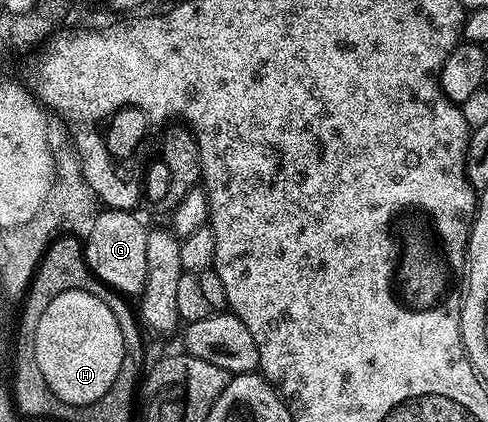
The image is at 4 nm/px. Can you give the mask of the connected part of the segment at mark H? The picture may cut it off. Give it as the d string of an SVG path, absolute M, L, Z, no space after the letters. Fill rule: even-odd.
M66 290L61 292L41 312L41 320L37 320L38 337L35 339L36 368L45 376L45 384L60 400L68 401L72 406L91 406L101 396L108 394L121 372L121 364L125 360L125 340L121 332L121 324L117 324L117 316L113 316L113 308L105 304L90 290Z

